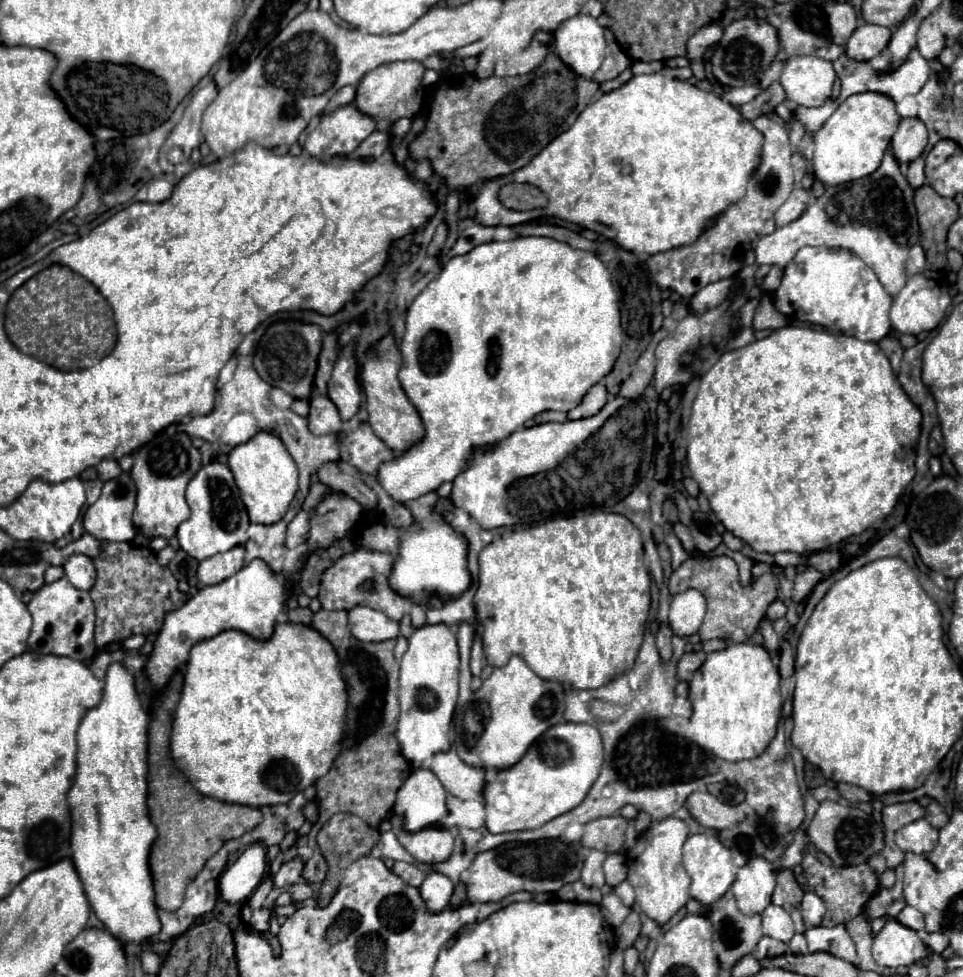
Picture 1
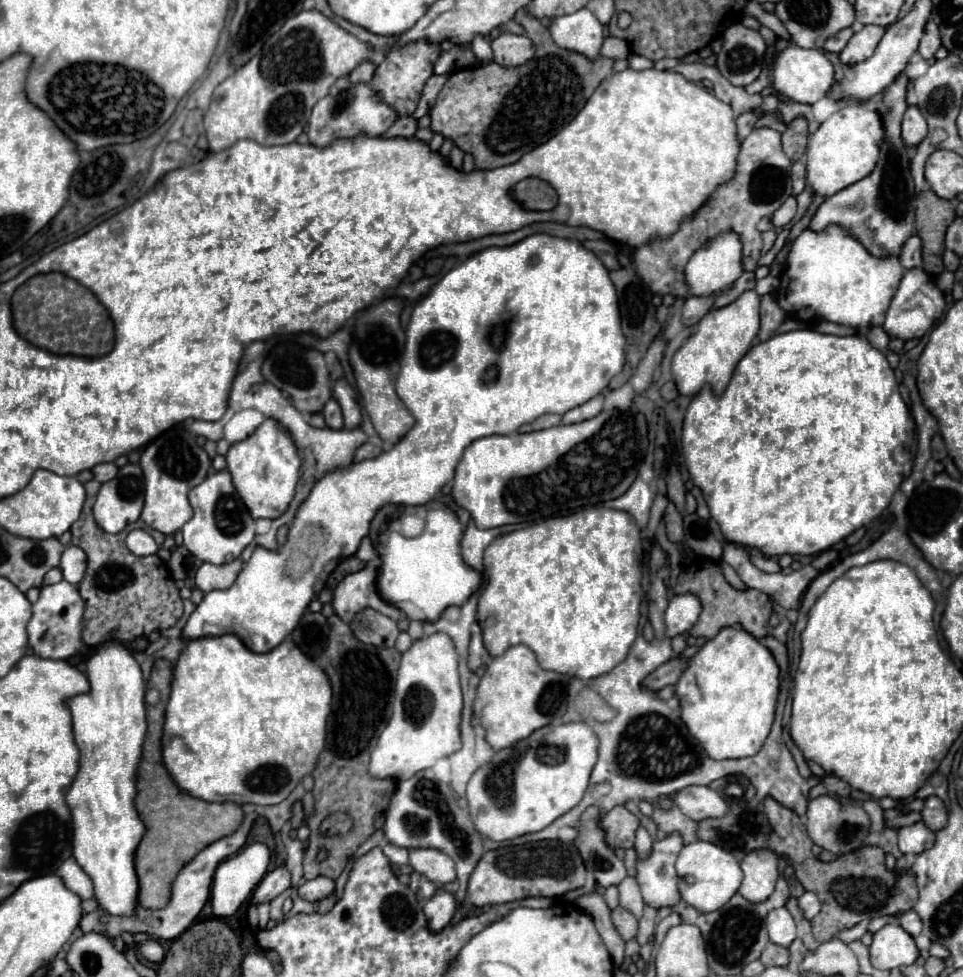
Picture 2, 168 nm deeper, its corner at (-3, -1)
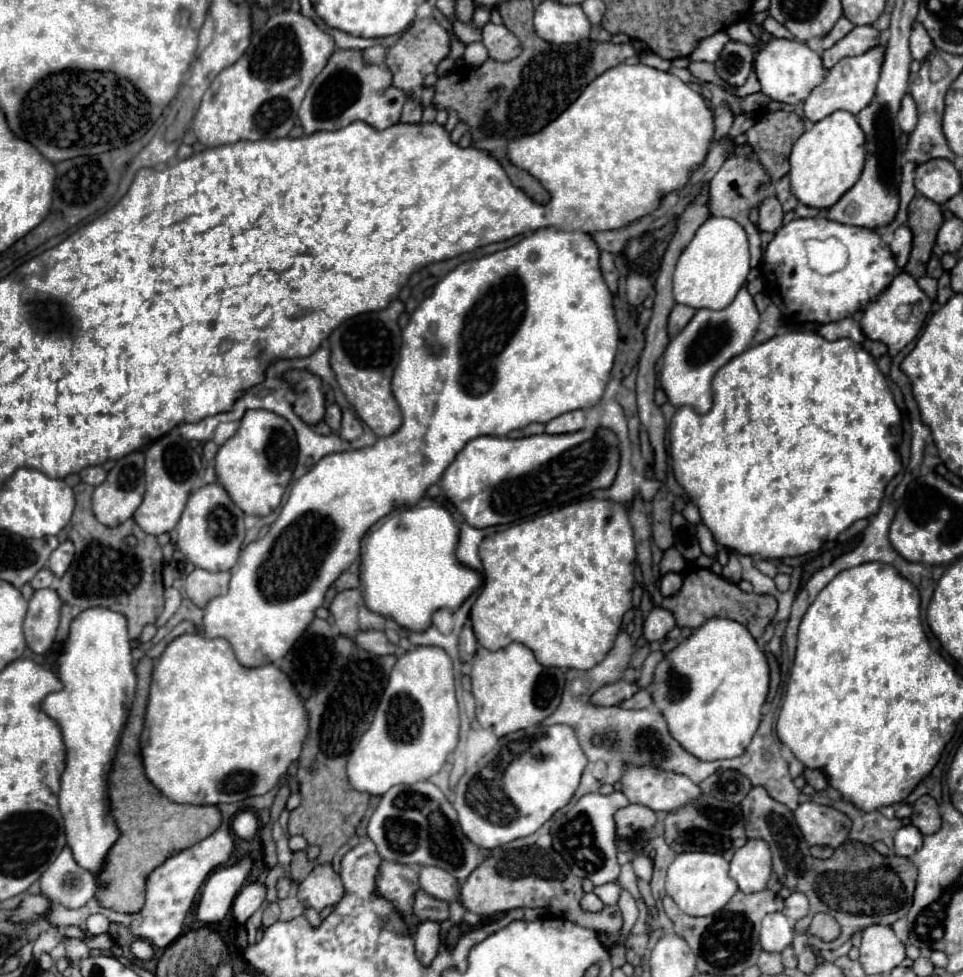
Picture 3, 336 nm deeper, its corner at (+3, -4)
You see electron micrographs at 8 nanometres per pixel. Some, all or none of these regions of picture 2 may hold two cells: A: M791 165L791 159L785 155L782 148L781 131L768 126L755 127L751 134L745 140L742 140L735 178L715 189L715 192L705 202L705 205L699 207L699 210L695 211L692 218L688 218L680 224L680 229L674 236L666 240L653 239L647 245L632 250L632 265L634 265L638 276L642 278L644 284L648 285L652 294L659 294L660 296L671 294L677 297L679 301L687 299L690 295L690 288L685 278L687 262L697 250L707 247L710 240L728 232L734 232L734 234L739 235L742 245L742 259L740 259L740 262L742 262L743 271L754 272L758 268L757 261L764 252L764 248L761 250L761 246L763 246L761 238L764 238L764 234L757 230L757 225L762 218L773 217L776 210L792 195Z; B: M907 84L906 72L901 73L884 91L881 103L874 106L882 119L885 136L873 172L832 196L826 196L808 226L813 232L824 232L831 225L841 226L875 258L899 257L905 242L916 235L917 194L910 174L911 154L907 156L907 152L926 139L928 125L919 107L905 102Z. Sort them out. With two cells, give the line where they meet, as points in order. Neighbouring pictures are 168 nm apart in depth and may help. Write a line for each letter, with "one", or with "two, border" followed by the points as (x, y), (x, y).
A: one
B: two, border (909, 103), (902, 115), (900, 137), (910, 148)

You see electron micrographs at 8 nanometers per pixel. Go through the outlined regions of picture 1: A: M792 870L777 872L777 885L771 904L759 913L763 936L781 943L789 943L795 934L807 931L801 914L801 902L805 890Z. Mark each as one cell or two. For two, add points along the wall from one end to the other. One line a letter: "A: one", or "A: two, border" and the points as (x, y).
A: two, border (771, 904), (777, 904), (789, 916), (795, 933)

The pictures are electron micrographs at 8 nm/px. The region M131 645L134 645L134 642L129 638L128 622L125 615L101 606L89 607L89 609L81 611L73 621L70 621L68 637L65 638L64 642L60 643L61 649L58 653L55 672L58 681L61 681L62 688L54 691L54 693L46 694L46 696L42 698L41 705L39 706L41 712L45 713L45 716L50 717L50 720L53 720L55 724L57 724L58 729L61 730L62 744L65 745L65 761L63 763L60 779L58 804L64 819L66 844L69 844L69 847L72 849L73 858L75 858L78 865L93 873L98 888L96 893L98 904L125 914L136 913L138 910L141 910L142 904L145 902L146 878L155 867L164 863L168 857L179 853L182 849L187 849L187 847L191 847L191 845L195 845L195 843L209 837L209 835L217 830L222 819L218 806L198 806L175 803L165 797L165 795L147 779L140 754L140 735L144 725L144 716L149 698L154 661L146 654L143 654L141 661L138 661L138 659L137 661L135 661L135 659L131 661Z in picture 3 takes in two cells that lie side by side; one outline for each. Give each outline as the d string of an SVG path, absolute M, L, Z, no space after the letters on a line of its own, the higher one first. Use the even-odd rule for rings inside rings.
M101 606L81 611L70 621L68 637L60 643L55 672L62 688L46 694L39 706L41 712L57 724L61 730L62 744L65 745L58 804L64 819L66 844L72 849L73 858L78 865L88 869L94 876L102 869L110 846L119 837L117 824L114 824L113 817L110 816L107 778L135 696L135 659L131 661L131 645L134 642L129 638L125 615Z
M143 654L141 661L135 661L135 696L107 778L110 816L113 817L114 824L117 824L119 837L113 846L110 846L102 869L94 876L98 888L98 904L125 914L141 910L145 902L146 878L155 867L182 849L209 837L217 830L222 819L218 806L198 806L171 801L154 787L145 775L140 754L140 735L153 669L154 661L146 654Z

